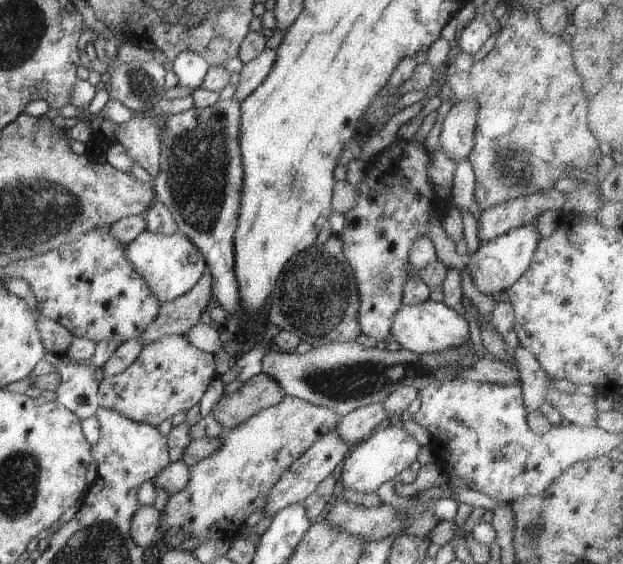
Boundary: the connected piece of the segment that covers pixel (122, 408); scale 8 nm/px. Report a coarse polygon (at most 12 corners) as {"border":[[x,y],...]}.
{"border":[[184,335],[146,344],[98,403],[157,427],[218,377]]}

